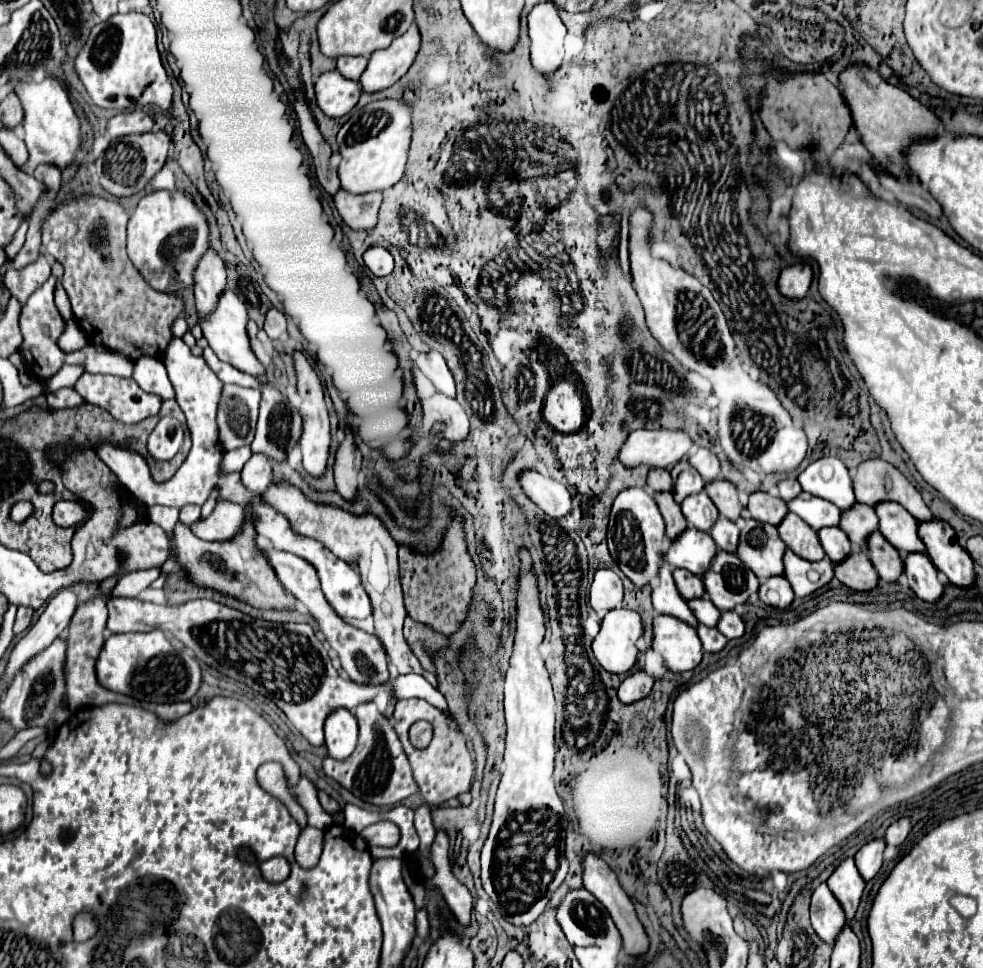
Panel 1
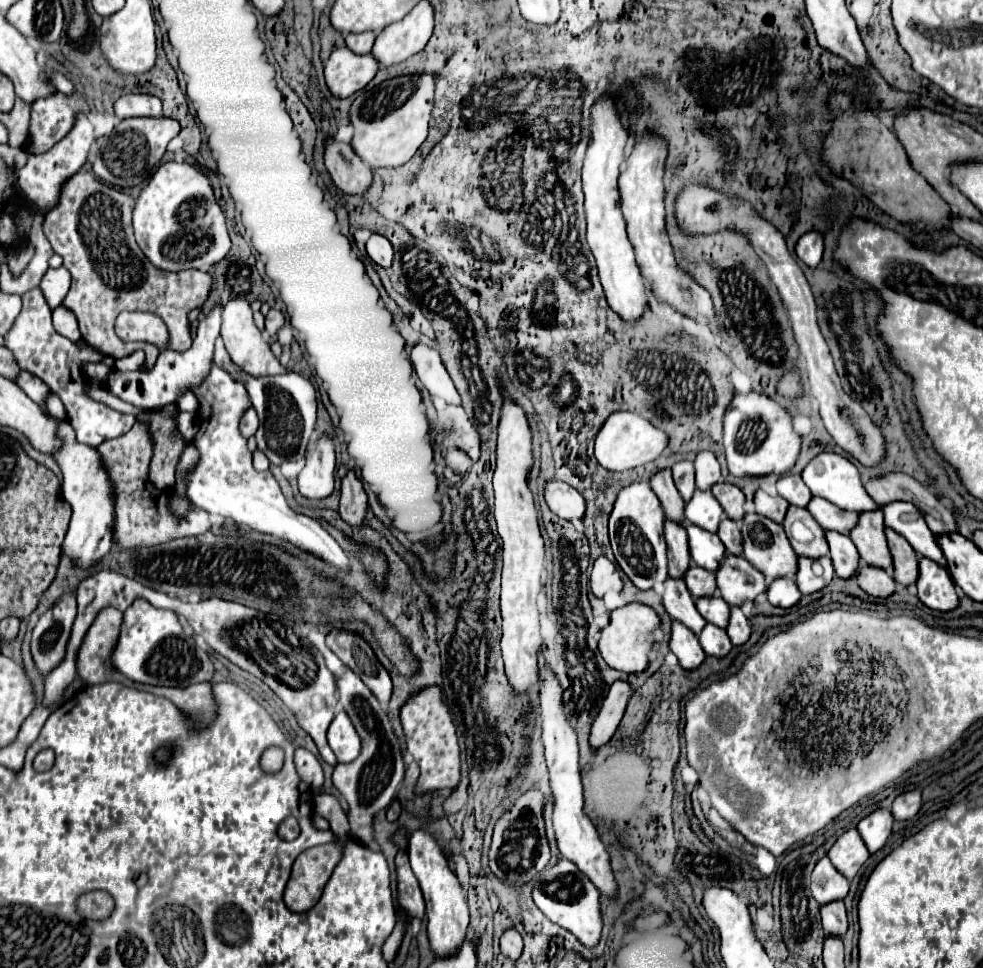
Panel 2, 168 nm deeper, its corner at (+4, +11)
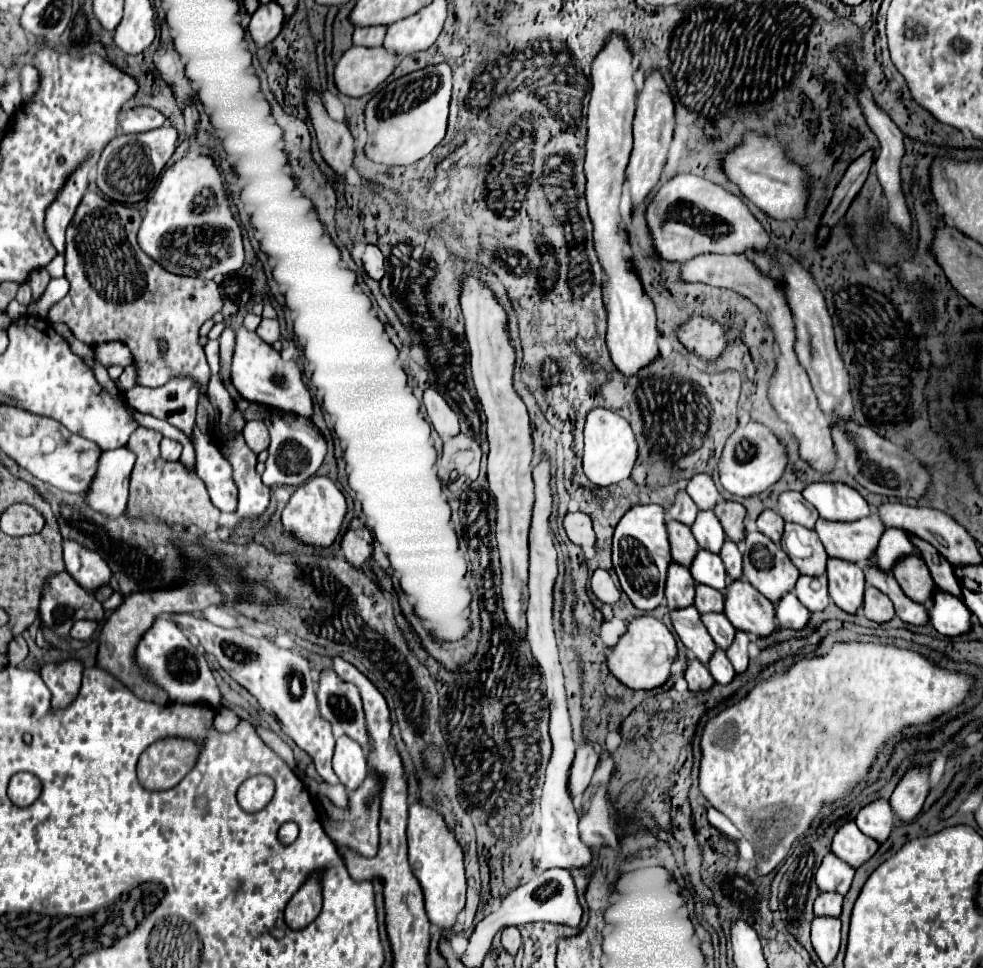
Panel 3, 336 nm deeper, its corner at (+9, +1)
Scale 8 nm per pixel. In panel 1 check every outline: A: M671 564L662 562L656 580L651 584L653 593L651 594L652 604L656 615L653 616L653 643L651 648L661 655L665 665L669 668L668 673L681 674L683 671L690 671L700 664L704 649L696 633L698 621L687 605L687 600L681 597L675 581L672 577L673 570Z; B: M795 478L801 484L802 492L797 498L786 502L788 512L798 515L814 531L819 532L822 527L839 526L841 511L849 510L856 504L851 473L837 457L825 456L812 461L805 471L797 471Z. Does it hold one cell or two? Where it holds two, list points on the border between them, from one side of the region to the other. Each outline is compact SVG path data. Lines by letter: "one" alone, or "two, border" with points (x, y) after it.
A: two, border (656, 614), (662, 613), (676, 616), (695, 628)
B: two, border (802, 492), (805, 491), (829, 500), (840, 511)

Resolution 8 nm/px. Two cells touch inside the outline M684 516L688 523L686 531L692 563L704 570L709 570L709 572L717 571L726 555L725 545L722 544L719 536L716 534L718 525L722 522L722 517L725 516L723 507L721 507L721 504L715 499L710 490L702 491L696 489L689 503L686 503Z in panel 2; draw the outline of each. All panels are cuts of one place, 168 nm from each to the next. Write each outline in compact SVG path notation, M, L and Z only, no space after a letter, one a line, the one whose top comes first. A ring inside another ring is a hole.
M696 489L689 503L686 503L684 516L688 524L694 524L706 532L716 533L725 515L723 507L710 490Z
M688 524L686 531L692 563L709 572L717 571L726 555L725 545L719 536L694 524Z

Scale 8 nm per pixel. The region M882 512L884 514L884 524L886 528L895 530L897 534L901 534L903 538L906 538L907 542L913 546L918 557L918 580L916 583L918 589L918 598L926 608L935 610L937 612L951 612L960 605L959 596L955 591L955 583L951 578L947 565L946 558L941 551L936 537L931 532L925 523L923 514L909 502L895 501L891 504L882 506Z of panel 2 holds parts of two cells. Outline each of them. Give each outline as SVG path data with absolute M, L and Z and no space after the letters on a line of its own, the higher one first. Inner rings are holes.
M895 501L882 506L886 528L895 530L913 546L918 557L934 560L941 567L947 567L946 558L936 537L925 523L923 514L909 502Z
M920 557L918 560L918 598L926 608L937 612L951 612L960 605L955 583L947 567L941 567L934 560Z

